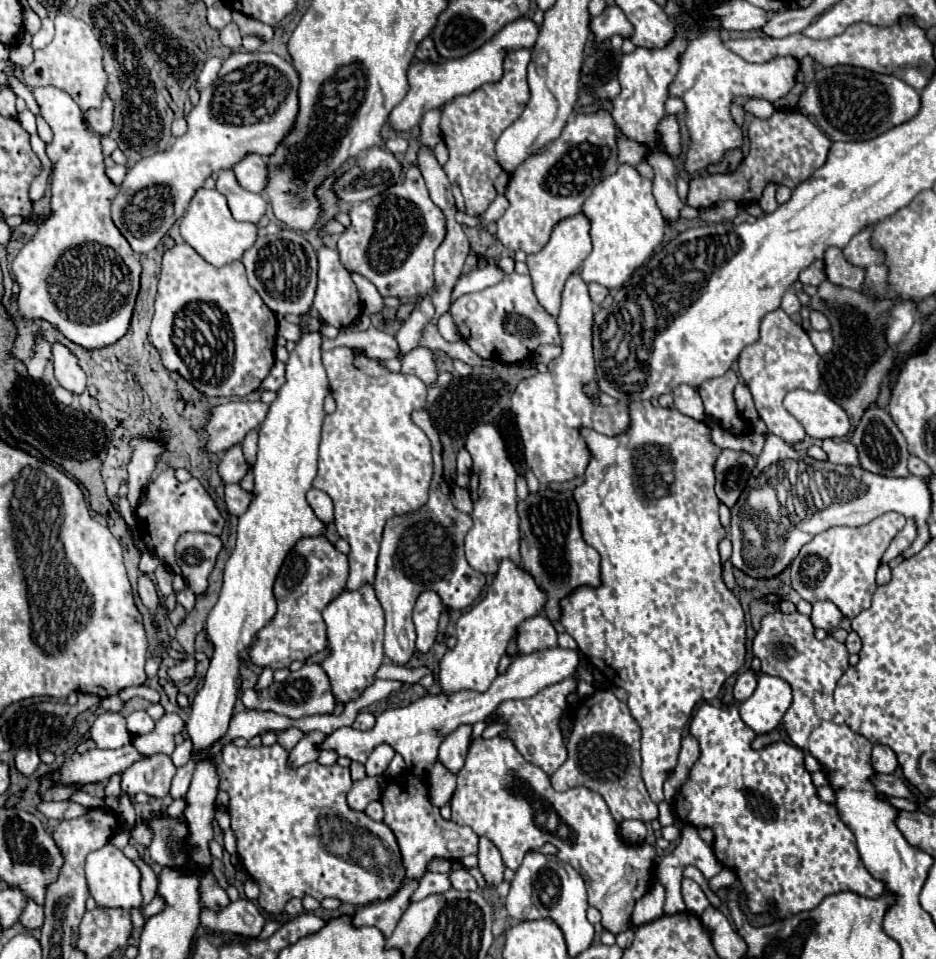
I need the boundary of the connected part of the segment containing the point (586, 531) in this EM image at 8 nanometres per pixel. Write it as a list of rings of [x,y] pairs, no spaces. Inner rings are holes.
[[[650,400],[644,402],[632,402],[630,404],[630,418],[632,424],[628,428],[626,434],[620,436],[602,436],[594,430],[582,430],[584,440],[592,452],[592,460],[586,468],[586,480],[582,486],[578,486],[574,490],[574,498],[580,506],[580,524],[582,524],[582,534],[584,540],[596,548],[602,556],[602,584],[592,590],[588,586],[582,586],[580,590],[576,590],[576,594],[564,598],[562,602],[562,620],[560,624],[566,628],[566,632],[576,640],[580,652],[588,658],[588,662],[598,668],[606,680],[610,680],[614,686],[622,686],[628,692],[628,708],[630,714],[634,716],[634,720],[638,722],[638,726],[642,728],[642,780],[646,784],[646,790],[652,798],[652,802],[660,804],[664,800],[662,794],[662,784],[668,778],[668,772],[674,770],[676,760],[678,760],[678,752],[680,752],[680,740],[682,740],[682,730],[688,724],[692,710],[698,702],[710,702],[712,698],[718,696],[722,684],[726,682],[726,678],[730,678],[734,672],[740,670],[740,666],[744,664],[744,656],[746,656],[746,624],[744,624],[744,612],[740,602],[734,598],[734,594],[726,588],[726,584],[722,582],[722,566],[720,566],[720,554],[718,554],[718,542],[726,536],[726,530],[722,528],[720,520],[718,520],[718,498],[714,494],[714,474],[712,474],[712,462],[716,460],[716,454],[720,454],[720,448],[714,446],[710,442],[710,430],[704,422],[698,422],[694,418],[688,418],[684,414],[680,414],[676,408],[662,408],[662,406],[652,406]],[[646,444],[652,444],[656,448],[660,448],[662,452],[668,452],[670,462],[672,462],[672,474],[674,480],[668,488],[668,494],[662,498],[648,498],[644,494],[644,490],[638,484],[638,474],[636,474],[636,466],[634,466],[634,452]]]

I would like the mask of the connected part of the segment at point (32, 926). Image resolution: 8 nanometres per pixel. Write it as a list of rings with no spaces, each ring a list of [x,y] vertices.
[[[30,898],[24,912],[22,912],[22,916],[20,916],[20,924],[26,930],[36,930],[36,928],[42,926],[42,922],[44,922],[44,908]]]

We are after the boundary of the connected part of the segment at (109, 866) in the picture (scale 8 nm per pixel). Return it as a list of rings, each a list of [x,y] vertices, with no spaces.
[[[106,844],[100,850],[94,850],[86,856],[86,878],[92,898],[98,906],[104,908],[124,908],[132,910],[142,906],[142,894],[140,894],[140,870],[138,866],[124,856],[120,848],[114,844]]]

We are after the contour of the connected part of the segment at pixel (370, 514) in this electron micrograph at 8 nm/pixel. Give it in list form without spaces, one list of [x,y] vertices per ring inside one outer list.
[[[346,346],[326,350],[322,354],[322,362],[328,372],[330,394],[336,400],[336,410],[332,414],[326,414],[324,418],[318,476],[314,478],[314,488],[324,490],[334,502],[336,530],[350,544],[348,590],[356,590],[364,582],[372,582],[374,578],[380,536],[386,520],[396,514],[418,510],[428,500],[428,488],[432,480],[432,444],[410,418],[410,414],[418,406],[424,406],[426,390],[420,378],[392,372],[382,366],[382,360],[370,358],[364,352]]]

